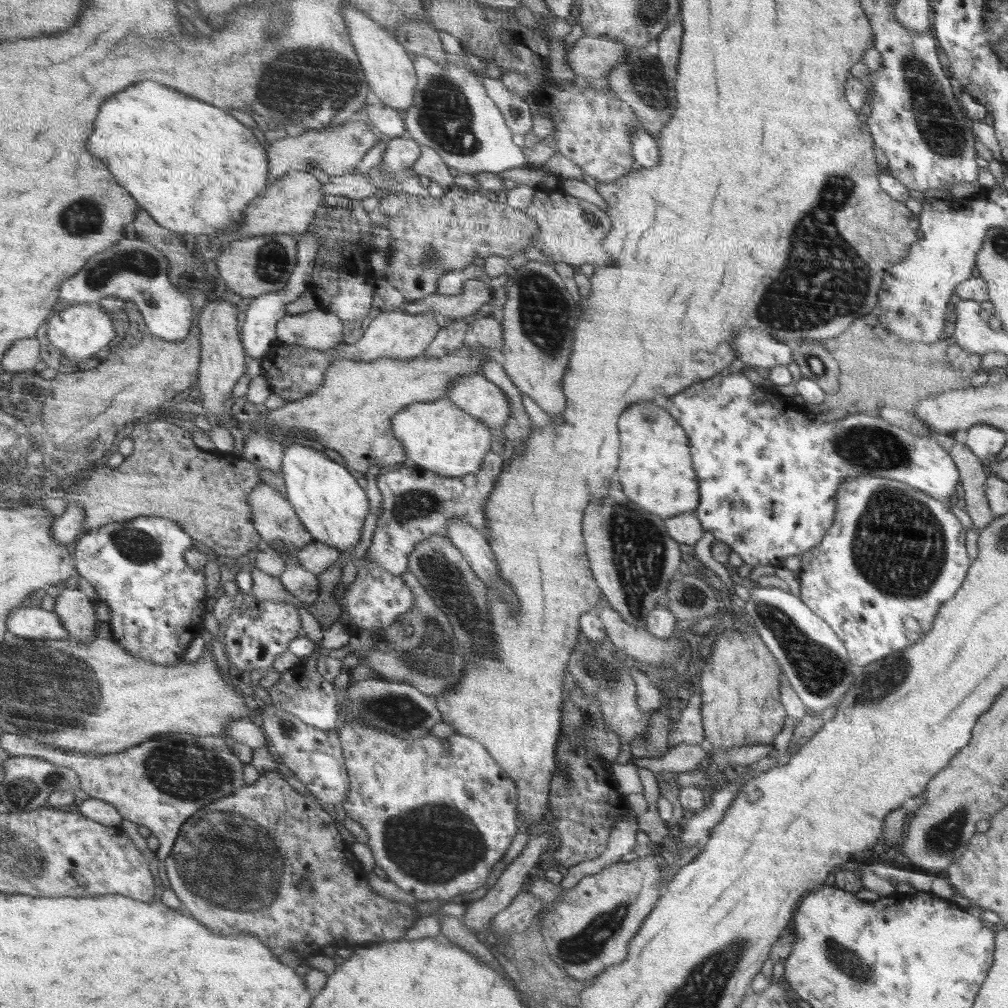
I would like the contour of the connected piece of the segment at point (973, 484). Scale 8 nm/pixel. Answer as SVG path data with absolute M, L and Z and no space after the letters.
M956 443L951 450L951 458L955 460L962 476L962 490L966 512L972 520L972 525L982 531L995 520L985 496L985 485L988 482L988 472L984 469L981 459L976 457L964 443Z

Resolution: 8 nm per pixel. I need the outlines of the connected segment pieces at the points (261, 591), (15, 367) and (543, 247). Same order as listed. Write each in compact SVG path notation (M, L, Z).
M249 564L253 578L252 592L249 599L256 601L269 600L273 603L292 603L294 606L302 605L294 595L290 594L279 577L272 576L256 568L254 564Z
M36 336L24 338L7 352L1 364L7 372L29 374L40 364L40 352L42 344Z
M536 189L532 202L523 209L539 225L539 234L532 246L541 250L542 255L554 264L566 262L578 269L581 264L598 267L613 263L612 256L607 254L601 245L602 240L612 230L612 223L599 206L581 198L574 198L568 193L550 189Z

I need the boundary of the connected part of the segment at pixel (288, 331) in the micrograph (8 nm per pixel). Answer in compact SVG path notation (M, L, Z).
M322 306L316 310L284 315L275 330L276 340L306 348L326 350L343 342L343 324L339 316Z

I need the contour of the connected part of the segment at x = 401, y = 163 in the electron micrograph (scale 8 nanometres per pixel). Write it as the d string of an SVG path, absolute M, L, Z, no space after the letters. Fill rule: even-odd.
M400 136L394 139L388 138L386 150L381 156L383 172L393 176L397 170L405 170L413 165L420 156L420 144L410 136Z

